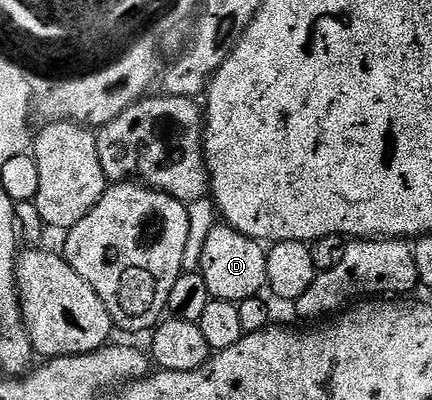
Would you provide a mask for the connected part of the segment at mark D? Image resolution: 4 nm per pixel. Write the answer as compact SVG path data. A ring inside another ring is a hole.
M218 225L210 237L206 237L198 274L206 281L206 289L210 289L213 299L238 305L243 299L257 298L261 294L260 290L265 290L268 282L267 260L268 253L261 240L248 239L233 227Z

